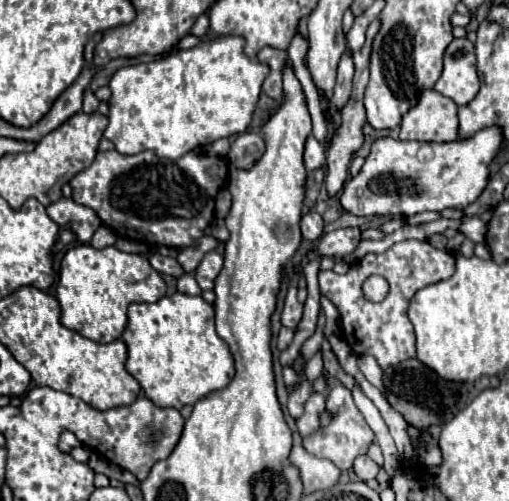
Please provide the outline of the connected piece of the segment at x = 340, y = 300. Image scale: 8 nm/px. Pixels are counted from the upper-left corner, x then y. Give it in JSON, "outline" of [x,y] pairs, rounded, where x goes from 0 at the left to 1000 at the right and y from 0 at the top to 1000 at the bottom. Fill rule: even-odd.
{"outline":[[[788,481],[756,505],[721,505],[705,525],[694,525],[678,549],[654,541],[627,541],[631,585],[662,613],[670,629],[670,665],[697,705],[725,705],[741,717],[749,737],[764,737],[796,717],[815,713],[815,665],[800,637],[804,597],[831,573],[882,557],[894,541],[886,505],[855,497],[839,481]],[[725,549],[749,549],[764,565],[764,585],[749,605],[729,605],[713,593],[709,569]]]}

